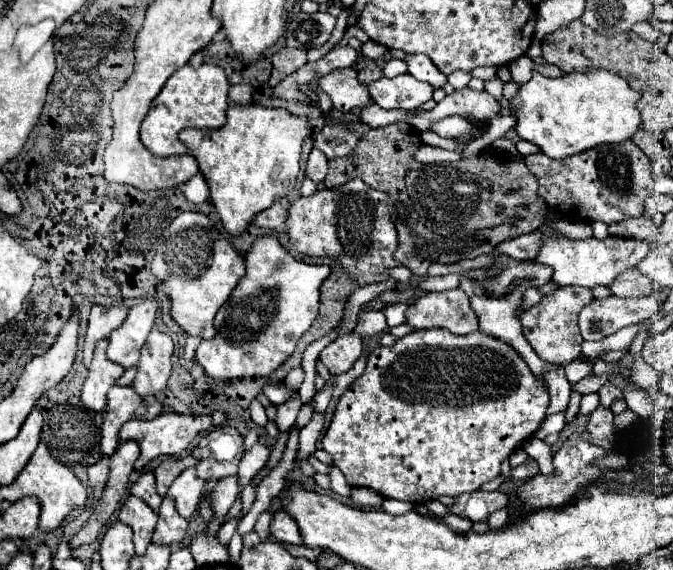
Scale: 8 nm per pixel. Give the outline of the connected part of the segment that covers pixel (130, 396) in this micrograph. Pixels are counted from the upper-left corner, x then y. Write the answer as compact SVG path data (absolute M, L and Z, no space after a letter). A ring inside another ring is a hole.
M112 386L108 392L108 410L102 424L102 442L100 454L110 456L118 446L118 432L124 422L142 418L150 420L162 412L162 404L156 398L150 398L150 404L142 400L132 386Z

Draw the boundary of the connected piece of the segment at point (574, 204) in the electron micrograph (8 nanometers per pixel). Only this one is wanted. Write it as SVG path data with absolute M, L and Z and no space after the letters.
M622 142L622 144L602 144L598 148L590 148L586 152L580 152L578 156L568 156L566 160L550 160L546 154L530 154L526 156L526 166L532 170L532 174L538 178L538 194L546 200L546 204L560 216L572 222L606 222L616 224L632 216L642 216L646 212L644 202L648 196L652 196L652 172L650 172L650 160L648 156L634 144L634 142Z

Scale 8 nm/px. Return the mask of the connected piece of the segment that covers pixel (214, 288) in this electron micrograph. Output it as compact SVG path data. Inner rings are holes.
M182 212L164 232L164 242L152 260L152 274L164 284L172 302L170 314L178 326L190 336L210 340L216 334L212 320L218 308L230 298L244 276L244 258L222 238L208 216Z

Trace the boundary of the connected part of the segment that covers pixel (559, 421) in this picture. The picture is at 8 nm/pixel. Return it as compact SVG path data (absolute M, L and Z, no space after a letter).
M558 412L558 414L550 414L542 426L536 430L536 438L546 438L552 432L560 432L566 424L566 412Z

